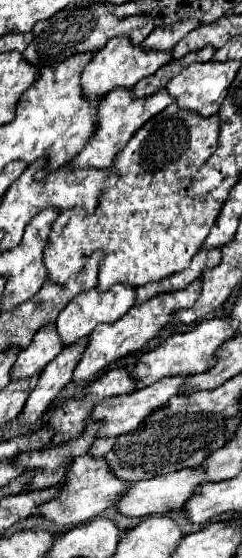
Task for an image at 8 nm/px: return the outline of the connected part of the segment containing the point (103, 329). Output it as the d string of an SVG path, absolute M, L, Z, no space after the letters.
M201 276L193 284L189 284L189 288L185 288L185 290L163 292L163 294L157 294L153 300L147 300L145 304L131 306L129 312L125 316L121 316L121 320L117 324L101 324L101 326L97 326L91 332L89 346L87 346L81 362L77 364L77 370L75 370L73 380L75 382L89 382L103 368L107 368L111 362L115 362L115 360L119 360L119 358L123 358L123 356L127 356L131 352L141 350L149 340L153 340L159 334L161 328L165 328L171 322L173 312L191 308L191 304L197 300L197 292L199 290L201 290Z

